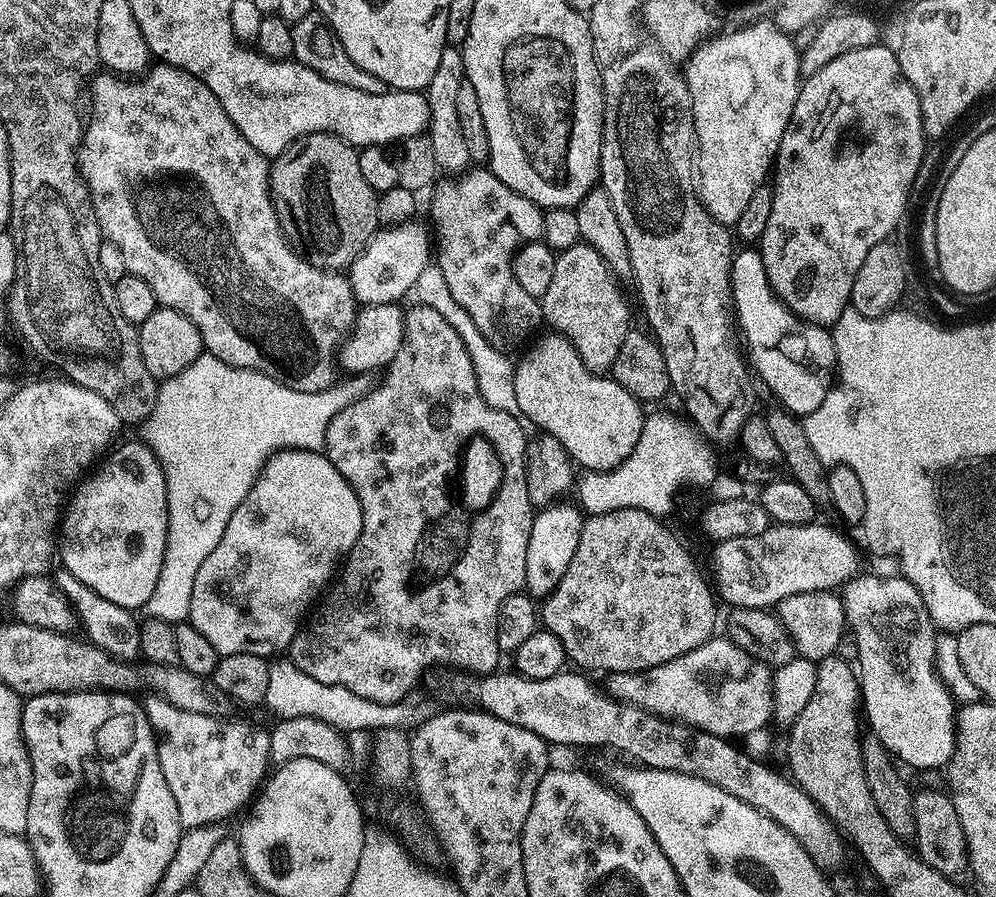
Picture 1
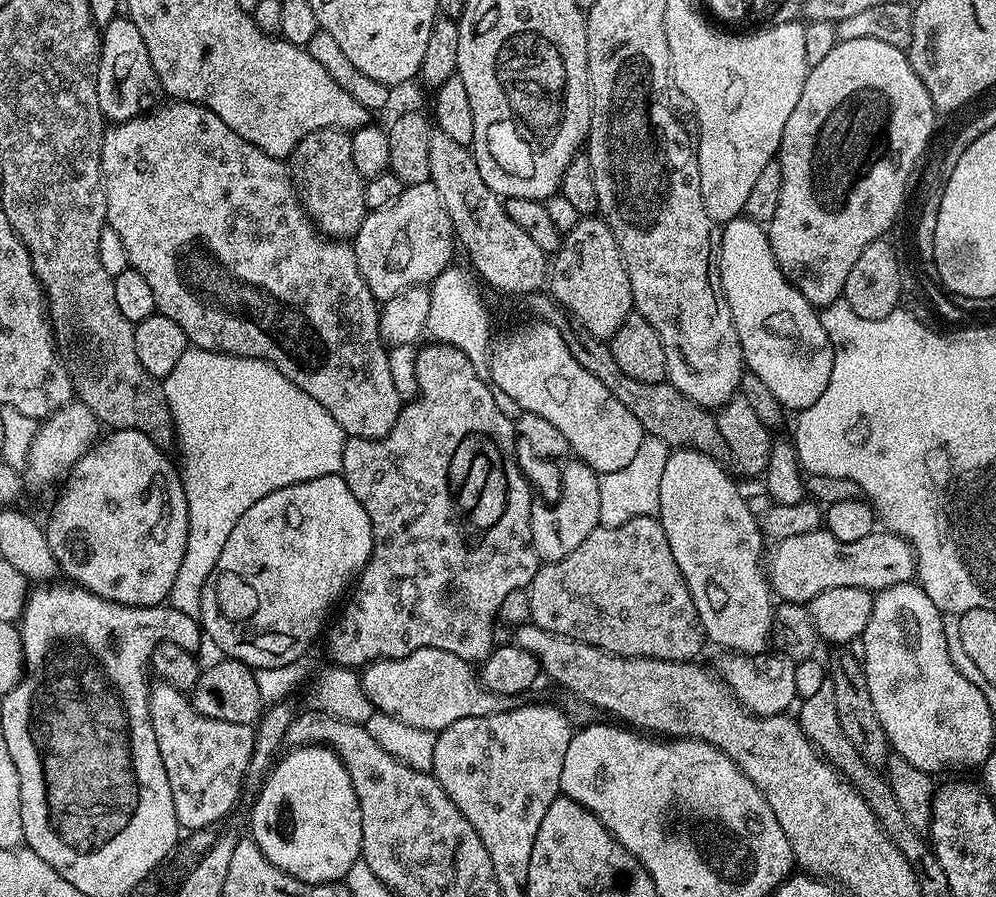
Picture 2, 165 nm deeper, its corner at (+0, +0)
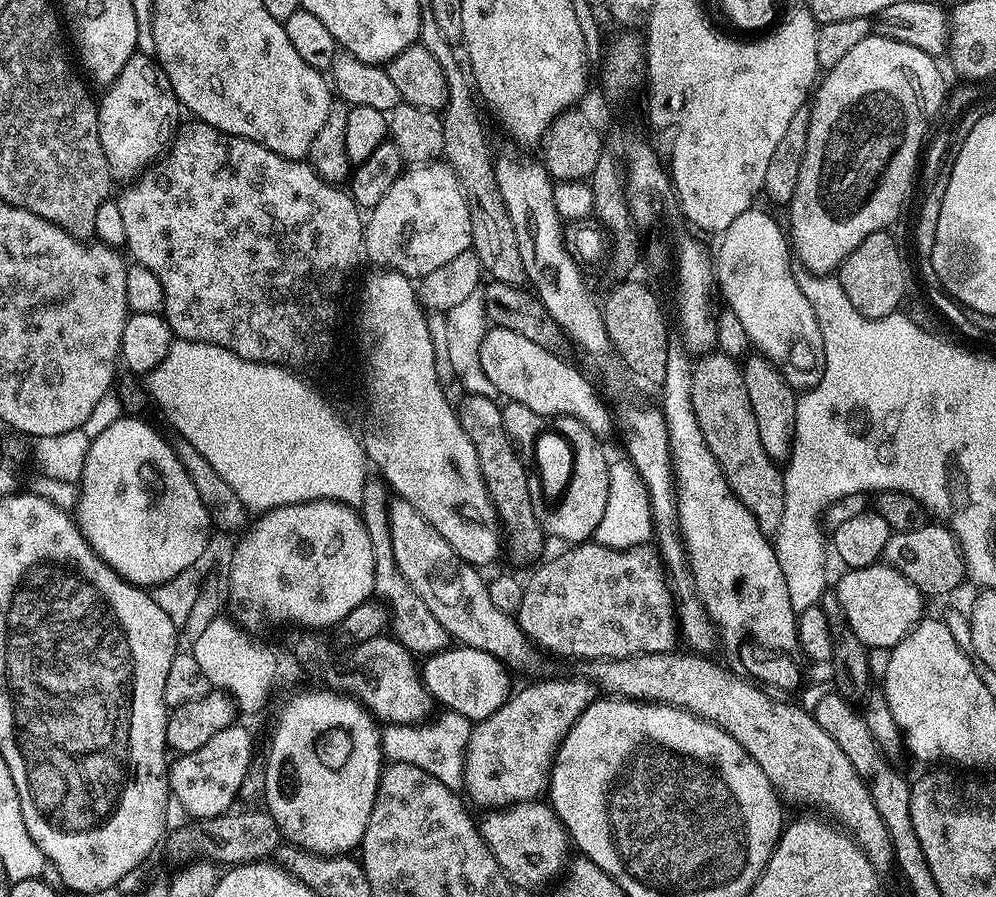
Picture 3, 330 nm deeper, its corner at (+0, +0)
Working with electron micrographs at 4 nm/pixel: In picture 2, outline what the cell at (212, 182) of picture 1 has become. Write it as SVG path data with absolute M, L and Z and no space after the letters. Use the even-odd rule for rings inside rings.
M168 102L155 110L136 116L109 127L104 133L101 143L101 174L106 198L107 227L112 228L126 245L126 254L131 268L138 270L150 290L154 290L154 302L157 313L182 326L189 345L205 348L211 352L221 352L227 356L241 356L265 360L274 370L278 370L298 390L310 394L318 406L322 406L338 422L340 431L345 437L381 440L394 430L394 422L398 418L402 401L394 388L390 362L386 344L380 338L380 311L378 302L362 278L362 270L358 266L355 247L340 238L329 238L321 234L312 219L304 211L303 204L296 194L296 185L292 183L289 165L281 157L271 156L258 146L246 142L218 114L211 112L202 104L187 102Z

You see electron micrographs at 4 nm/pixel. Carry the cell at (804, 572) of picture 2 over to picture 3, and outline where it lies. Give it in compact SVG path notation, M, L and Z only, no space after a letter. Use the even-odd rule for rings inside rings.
M925 522L918 530L909 530L909 532L893 532L886 542L882 560L894 570L898 570L898 574L906 577L921 594L928 598L944 596L966 580L964 556L960 553L960 545L956 543L956 537L953 536L952 531L940 522Z

